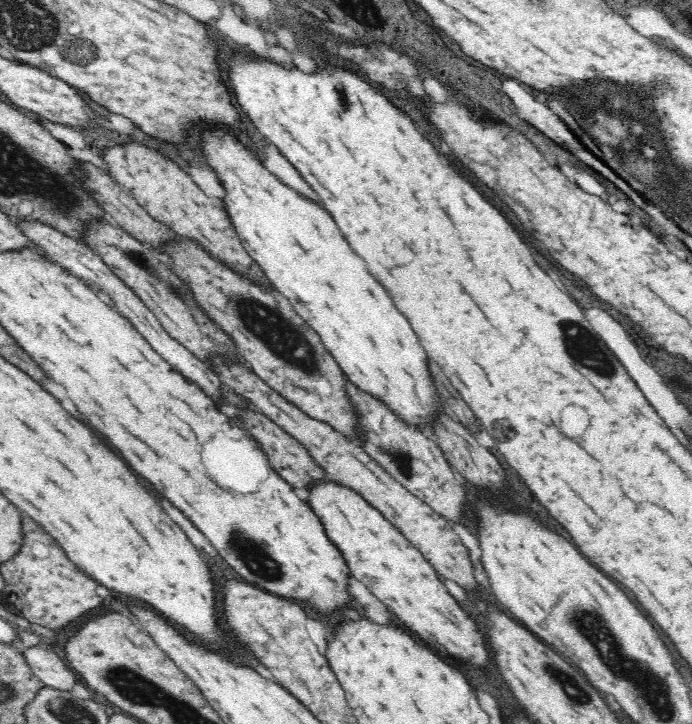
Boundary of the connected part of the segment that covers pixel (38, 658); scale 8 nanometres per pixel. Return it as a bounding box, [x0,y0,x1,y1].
[22,645,80,691]

